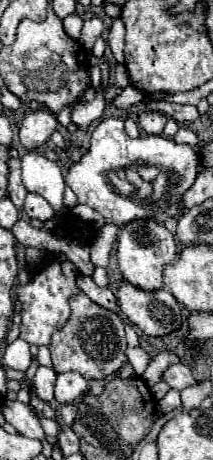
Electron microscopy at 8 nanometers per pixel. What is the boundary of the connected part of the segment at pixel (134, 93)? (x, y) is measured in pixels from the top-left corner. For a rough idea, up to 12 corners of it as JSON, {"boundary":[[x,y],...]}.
{"boundary":[[133,85],[125,87],[115,99],[119,109],[141,103],[145,93],[137,91]]}

